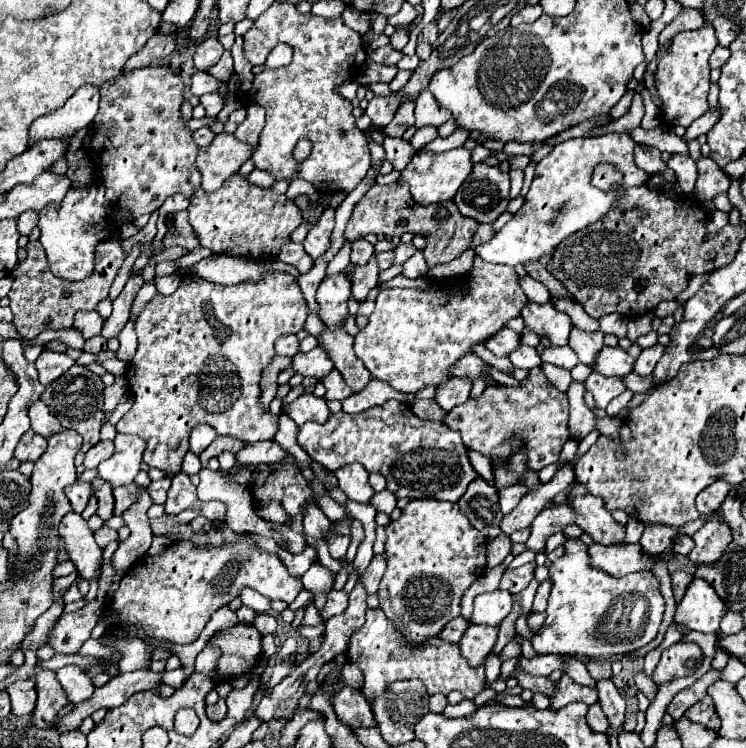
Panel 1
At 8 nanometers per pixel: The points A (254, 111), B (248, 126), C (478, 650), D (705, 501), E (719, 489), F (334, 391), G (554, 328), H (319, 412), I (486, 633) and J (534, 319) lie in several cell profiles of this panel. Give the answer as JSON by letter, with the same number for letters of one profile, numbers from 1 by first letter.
{"A":1,"B":1,"C":2,"D":3,"E":3,"F":4,"G":5,"H":6,"I":2,"J":5}

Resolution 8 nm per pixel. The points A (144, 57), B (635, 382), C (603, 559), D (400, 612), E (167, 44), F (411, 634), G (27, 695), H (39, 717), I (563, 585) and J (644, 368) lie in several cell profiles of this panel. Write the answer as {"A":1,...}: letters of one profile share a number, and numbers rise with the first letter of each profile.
{"A":1,"B":2,"C":3,"D":4,"E":1,"F":4,"G":5,"H":6,"I":7,"J":8}

